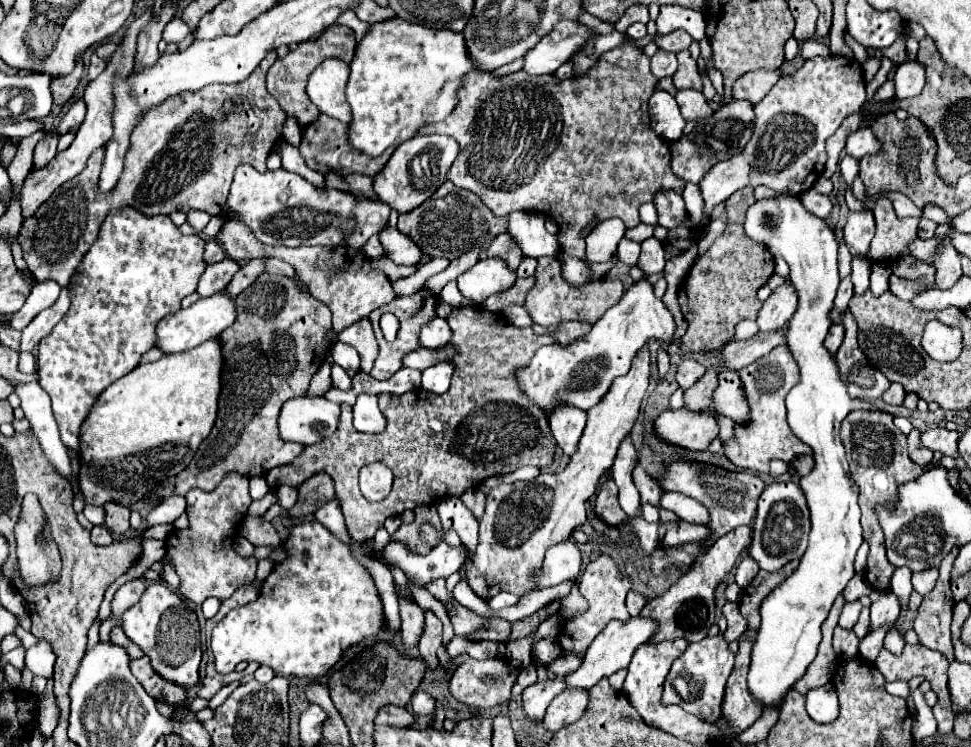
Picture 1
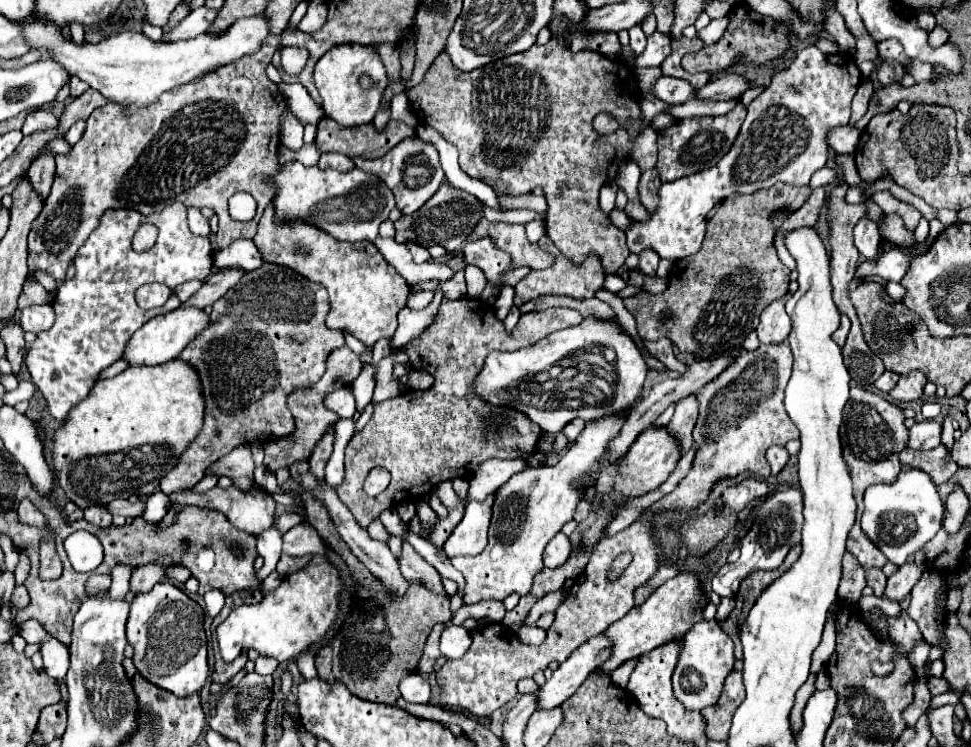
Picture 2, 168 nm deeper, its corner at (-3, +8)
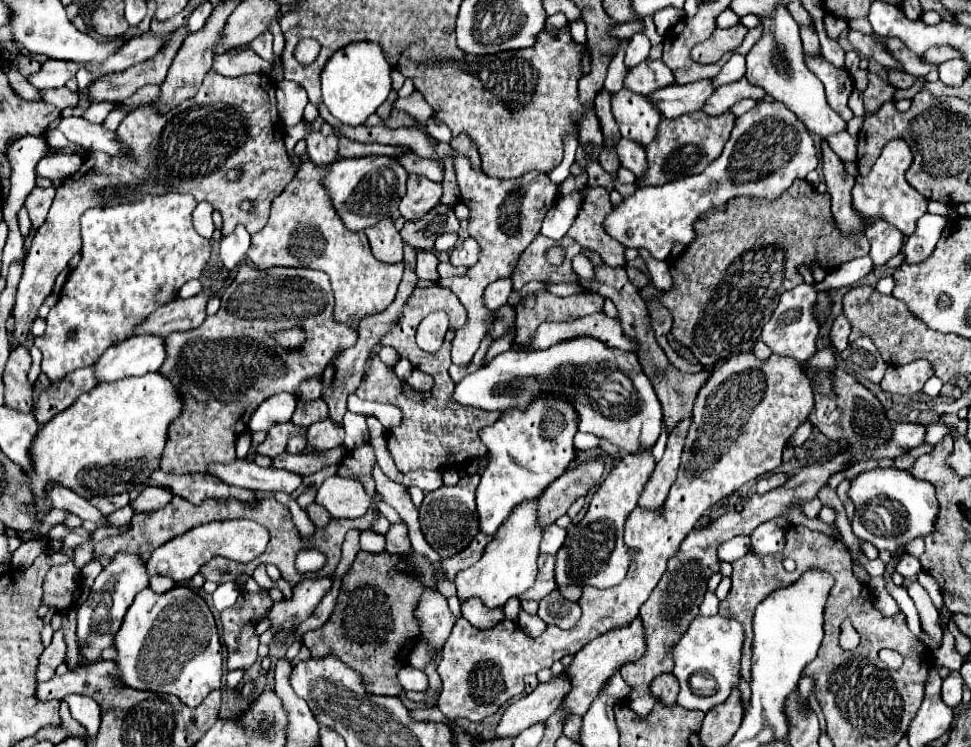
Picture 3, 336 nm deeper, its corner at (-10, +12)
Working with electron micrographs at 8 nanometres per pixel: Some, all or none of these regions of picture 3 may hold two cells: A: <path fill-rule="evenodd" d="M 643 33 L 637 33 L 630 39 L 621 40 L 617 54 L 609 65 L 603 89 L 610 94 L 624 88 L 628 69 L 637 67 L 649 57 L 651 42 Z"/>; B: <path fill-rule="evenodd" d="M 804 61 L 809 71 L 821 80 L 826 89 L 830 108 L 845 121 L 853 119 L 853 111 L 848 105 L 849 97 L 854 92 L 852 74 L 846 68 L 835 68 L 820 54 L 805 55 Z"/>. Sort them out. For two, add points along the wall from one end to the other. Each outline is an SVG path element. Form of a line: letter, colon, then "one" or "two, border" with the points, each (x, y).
A: two, border (630, 39), (623, 56), (623, 63), (628, 68)
B: one

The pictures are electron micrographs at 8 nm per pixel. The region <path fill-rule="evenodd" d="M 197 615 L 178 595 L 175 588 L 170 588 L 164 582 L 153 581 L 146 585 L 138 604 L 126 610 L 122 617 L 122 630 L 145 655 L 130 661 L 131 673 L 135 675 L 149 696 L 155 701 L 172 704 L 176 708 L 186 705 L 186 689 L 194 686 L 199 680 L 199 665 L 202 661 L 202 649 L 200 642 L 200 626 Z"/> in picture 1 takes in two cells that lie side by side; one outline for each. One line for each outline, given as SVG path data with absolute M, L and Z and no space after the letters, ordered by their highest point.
M153 581L146 585L138 604L126 610L122 617L122 630L125 635L143 650L151 666L171 683L180 684L186 689L199 680L199 665L202 661L200 626L197 615L178 595L175 588L164 582Z
M148 656L130 661L131 673L135 675L149 696L155 701L172 704L176 708L186 705L186 687L163 679L151 666Z

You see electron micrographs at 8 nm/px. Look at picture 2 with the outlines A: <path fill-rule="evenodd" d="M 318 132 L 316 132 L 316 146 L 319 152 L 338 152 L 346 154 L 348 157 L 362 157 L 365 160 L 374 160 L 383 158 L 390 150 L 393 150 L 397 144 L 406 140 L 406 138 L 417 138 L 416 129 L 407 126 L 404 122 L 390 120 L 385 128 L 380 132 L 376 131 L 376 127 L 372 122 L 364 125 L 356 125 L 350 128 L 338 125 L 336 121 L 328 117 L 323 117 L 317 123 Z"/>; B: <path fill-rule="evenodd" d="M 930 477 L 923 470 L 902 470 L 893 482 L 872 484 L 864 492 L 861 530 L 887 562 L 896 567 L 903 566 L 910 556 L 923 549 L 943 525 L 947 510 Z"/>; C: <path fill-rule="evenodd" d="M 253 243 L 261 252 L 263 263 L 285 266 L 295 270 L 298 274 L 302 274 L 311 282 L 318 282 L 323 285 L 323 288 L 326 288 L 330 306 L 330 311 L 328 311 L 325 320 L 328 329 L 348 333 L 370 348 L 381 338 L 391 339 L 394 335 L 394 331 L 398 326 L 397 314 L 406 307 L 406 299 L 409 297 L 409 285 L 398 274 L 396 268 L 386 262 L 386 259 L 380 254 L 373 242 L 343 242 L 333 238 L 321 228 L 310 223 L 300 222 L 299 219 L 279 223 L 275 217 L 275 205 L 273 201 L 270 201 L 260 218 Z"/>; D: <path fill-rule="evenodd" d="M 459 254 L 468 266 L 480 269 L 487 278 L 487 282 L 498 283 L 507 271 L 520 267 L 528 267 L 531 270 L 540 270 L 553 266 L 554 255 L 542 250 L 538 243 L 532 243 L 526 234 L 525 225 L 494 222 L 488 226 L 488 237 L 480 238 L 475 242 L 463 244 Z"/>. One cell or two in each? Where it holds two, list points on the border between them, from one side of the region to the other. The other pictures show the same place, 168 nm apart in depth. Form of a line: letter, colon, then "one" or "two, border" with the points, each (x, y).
A: one
B: one
C: one
D: two, border (488, 238), (509, 256), (509, 270)

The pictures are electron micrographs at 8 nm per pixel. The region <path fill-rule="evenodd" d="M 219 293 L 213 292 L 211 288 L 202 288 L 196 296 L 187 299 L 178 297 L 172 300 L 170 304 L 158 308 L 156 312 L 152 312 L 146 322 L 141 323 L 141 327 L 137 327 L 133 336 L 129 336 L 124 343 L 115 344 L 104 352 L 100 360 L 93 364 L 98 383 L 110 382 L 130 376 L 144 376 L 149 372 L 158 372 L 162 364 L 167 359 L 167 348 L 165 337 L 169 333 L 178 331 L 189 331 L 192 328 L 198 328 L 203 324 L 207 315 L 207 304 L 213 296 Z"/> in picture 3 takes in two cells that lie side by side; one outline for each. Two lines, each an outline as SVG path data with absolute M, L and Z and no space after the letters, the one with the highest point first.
M202 288L196 296L187 299L178 297L170 304L158 308L152 312L146 322L137 327L134 335L156 334L166 337L169 333L178 331L189 331L203 324L207 315L207 304L213 296L219 293L213 292L211 288Z
M156 334L133 335L129 336L128 340L124 340L124 343L115 344L105 351L92 368L95 369L98 383L102 383L158 372L165 359L167 359L165 337Z

